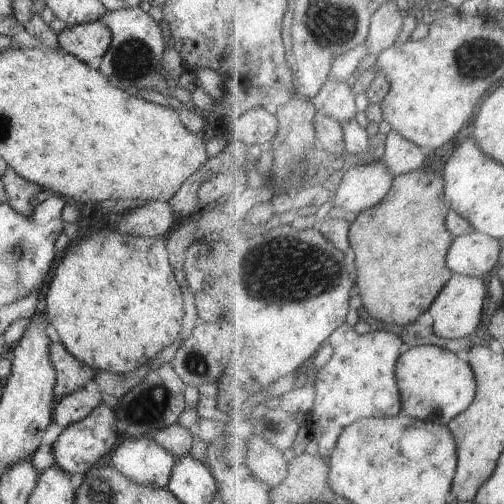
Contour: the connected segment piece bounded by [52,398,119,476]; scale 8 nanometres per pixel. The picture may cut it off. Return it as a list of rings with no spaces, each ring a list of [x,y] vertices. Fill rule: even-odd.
[[[105,398],[103,404],[93,409],[83,420],[62,429],[62,433],[52,444],[54,465],[70,476],[86,475],[88,470],[96,467],[98,460],[101,462],[110,450],[115,449],[118,436],[114,402]]]

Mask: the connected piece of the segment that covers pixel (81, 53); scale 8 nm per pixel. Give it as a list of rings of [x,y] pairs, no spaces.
[[[101,22],[66,26],[57,35],[59,48],[57,52],[71,55],[81,62],[88,63],[94,58],[104,57],[111,44],[111,33]]]

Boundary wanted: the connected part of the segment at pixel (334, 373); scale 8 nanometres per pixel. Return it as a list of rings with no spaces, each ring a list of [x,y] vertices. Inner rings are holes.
[[[344,324],[335,335],[330,339],[330,344],[335,348],[335,354],[331,361],[318,372],[320,380],[318,380],[318,410],[324,416],[316,416],[312,412],[312,432],[318,438],[320,446],[322,446],[322,456],[324,458],[332,458],[334,448],[340,440],[340,436],[358,420],[363,420],[366,416],[372,416],[374,408],[376,408],[376,416],[398,416],[403,414],[403,393],[399,386],[399,376],[397,369],[399,368],[399,359],[402,358],[402,346],[404,340],[400,336],[396,336],[394,332],[372,331],[364,336],[356,332],[356,328],[352,324]]]

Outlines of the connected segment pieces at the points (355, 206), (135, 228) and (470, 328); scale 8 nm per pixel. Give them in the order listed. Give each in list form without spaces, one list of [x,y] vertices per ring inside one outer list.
[[[386,160],[356,166],[345,174],[333,200],[334,206],[344,214],[353,212],[359,216],[387,198],[396,176]]]
[[[151,201],[122,216],[116,228],[119,233],[132,237],[158,237],[167,235],[176,224],[173,208],[168,202]]]
[[[456,273],[454,279],[444,288],[439,300],[432,306],[431,312],[436,320],[433,332],[448,339],[462,339],[472,334],[482,324],[488,300],[487,278],[472,277]]]

